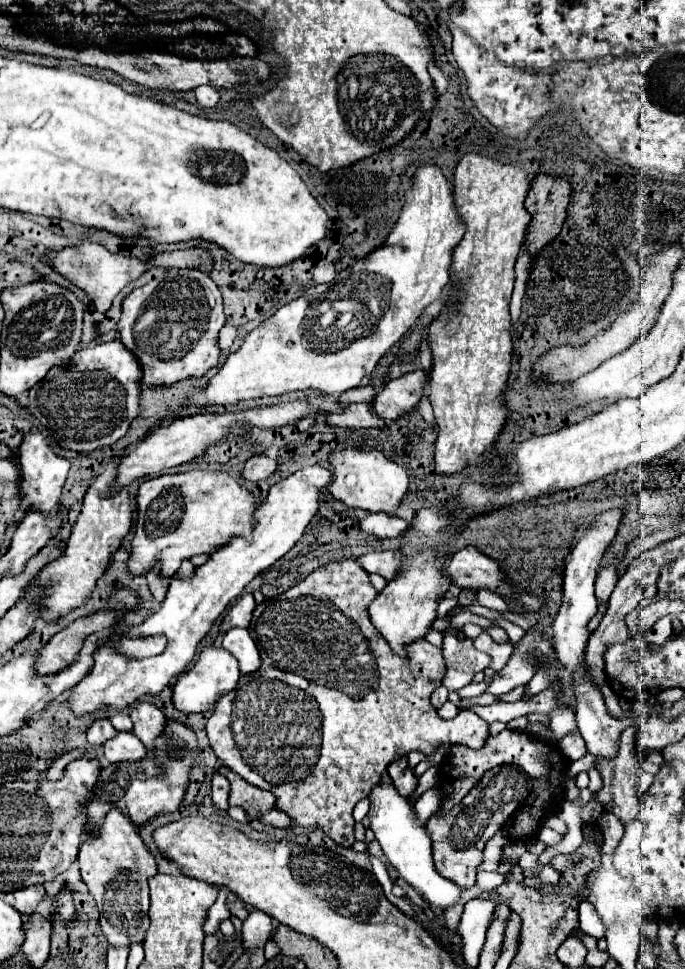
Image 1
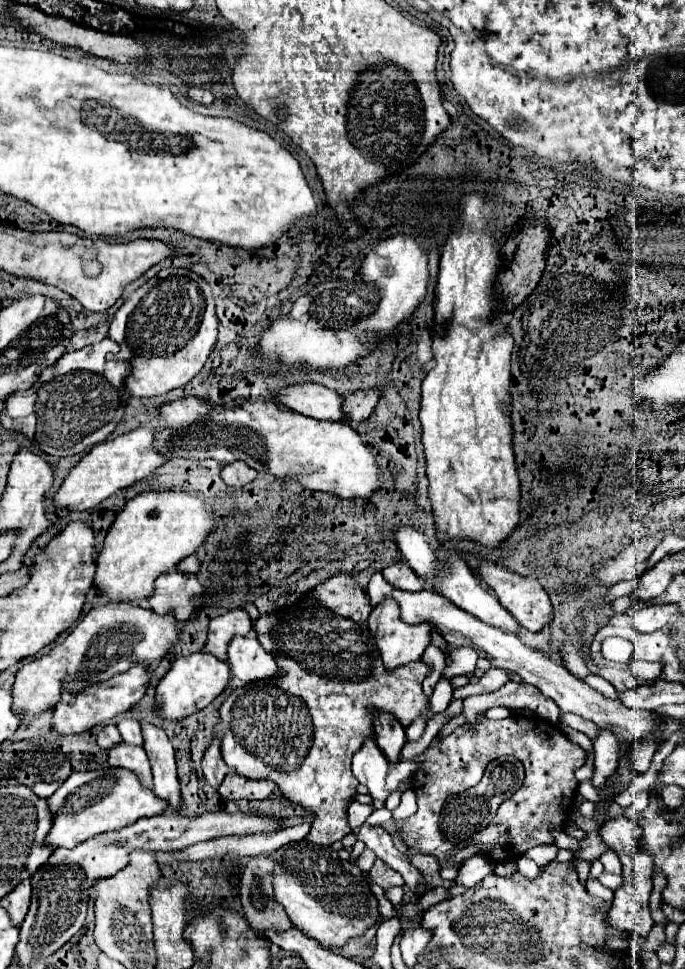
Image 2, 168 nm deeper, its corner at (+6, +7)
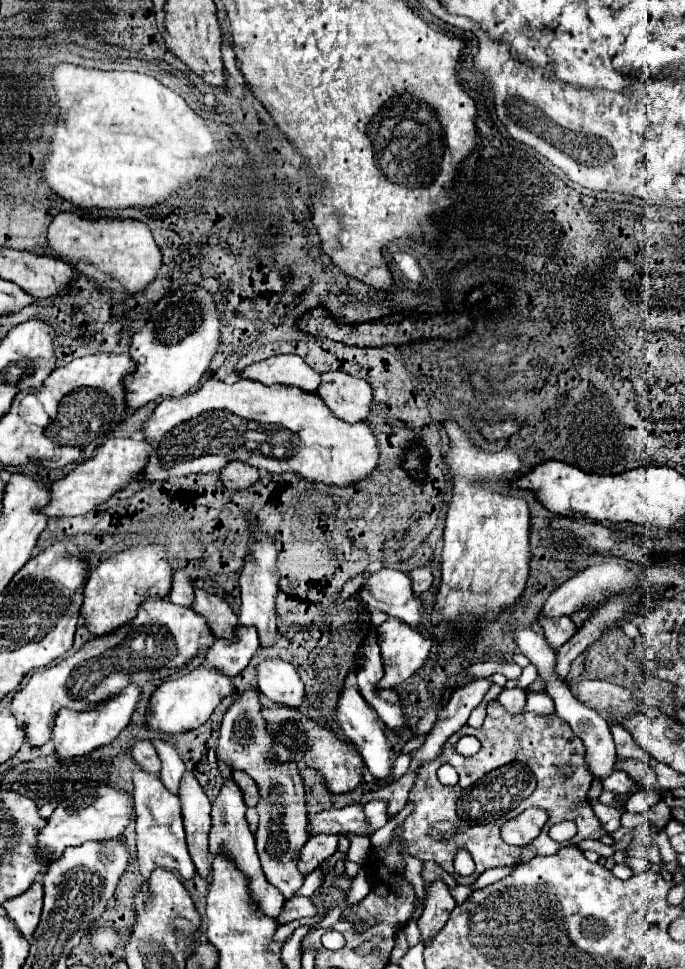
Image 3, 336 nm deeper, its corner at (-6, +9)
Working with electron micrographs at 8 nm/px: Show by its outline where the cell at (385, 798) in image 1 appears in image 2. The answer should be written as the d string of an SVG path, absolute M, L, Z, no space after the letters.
M368 739L362 749L352 759L352 773L354 777L368 787L370 797L376 805L382 805L390 791L386 789L386 775L388 775L388 761L384 753L378 749L374 739Z

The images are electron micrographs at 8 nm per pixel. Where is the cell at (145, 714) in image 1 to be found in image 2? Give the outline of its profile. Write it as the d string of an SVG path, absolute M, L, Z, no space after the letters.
M140 721L140 727L144 731L144 751L152 765L154 793L166 799L172 809L176 809L180 805L180 783L176 777L172 743L168 741L168 735L164 733L164 729L150 725L148 721Z

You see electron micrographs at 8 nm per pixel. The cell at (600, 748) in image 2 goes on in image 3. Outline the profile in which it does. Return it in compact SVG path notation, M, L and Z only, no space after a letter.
M614 771L610 777L602 781L604 791L610 791L614 795L624 795L624 793L634 793L638 787L632 783L632 779L624 771Z

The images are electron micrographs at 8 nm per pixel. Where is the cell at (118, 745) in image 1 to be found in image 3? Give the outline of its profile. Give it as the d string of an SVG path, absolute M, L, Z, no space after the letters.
M134 771L134 809L136 809L136 833L138 833L138 865L144 881L154 869L170 869L182 875L182 879L192 879L196 875L194 863L188 855L180 799L172 795L162 781L146 771Z

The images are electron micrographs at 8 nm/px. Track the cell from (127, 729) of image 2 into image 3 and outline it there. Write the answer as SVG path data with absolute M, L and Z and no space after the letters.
M152 741L158 757L162 761L162 783L164 787L168 787L168 791L172 791L174 795L178 795L178 787L180 787L180 779L184 773L184 761L180 759L180 755L176 753L176 749L164 741Z

